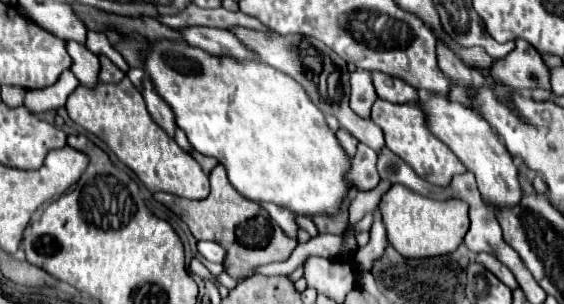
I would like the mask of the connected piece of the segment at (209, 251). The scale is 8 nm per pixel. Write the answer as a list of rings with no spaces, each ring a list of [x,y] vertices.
[[[197,241],[197,251],[207,257],[209,261],[215,261],[215,263],[223,263],[225,259],[225,249],[219,247],[217,243],[209,243],[209,241]]]

